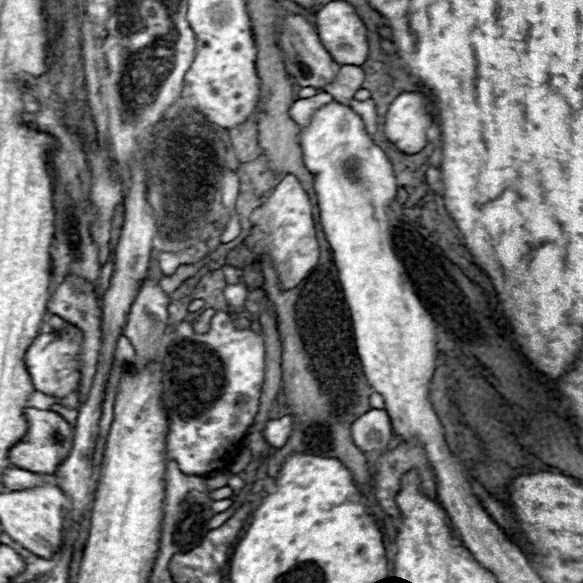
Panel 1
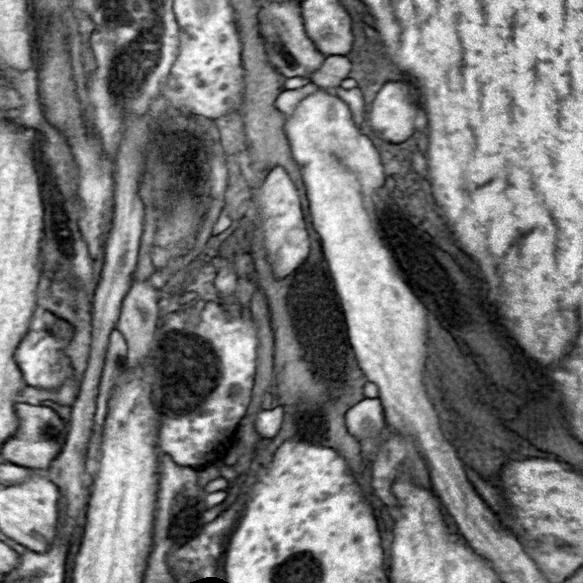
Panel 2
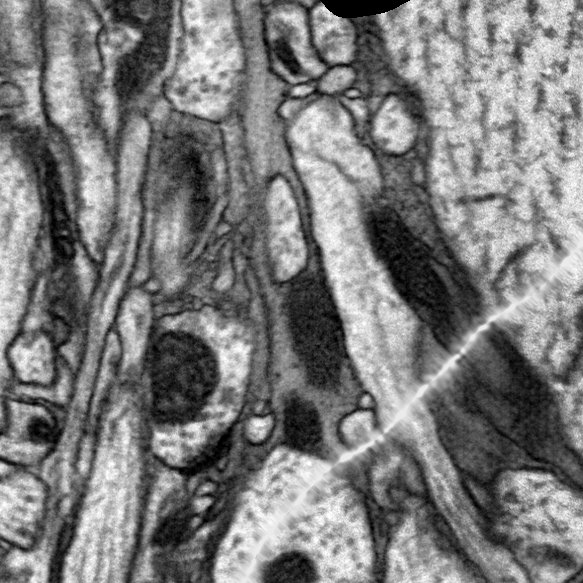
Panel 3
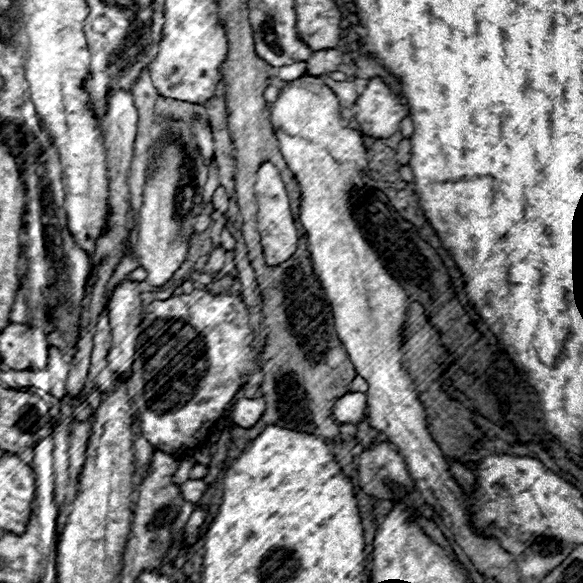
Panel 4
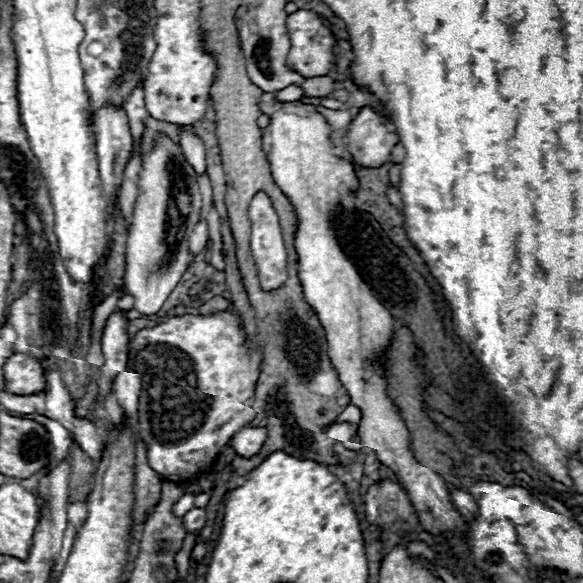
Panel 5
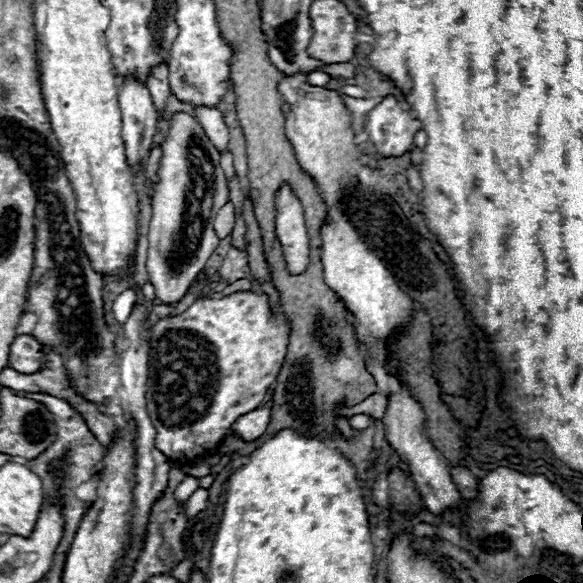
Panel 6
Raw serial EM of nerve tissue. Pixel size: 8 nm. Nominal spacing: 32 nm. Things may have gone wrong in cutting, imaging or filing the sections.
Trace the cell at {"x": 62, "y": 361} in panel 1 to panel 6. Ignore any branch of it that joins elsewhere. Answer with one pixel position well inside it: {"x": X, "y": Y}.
{"x": 26, "y": 354}

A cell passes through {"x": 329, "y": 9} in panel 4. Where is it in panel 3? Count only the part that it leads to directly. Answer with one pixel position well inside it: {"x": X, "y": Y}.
{"x": 334, "y": 37}

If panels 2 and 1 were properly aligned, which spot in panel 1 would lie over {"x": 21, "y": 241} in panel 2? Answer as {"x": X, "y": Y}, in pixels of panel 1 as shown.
{"x": 32, "y": 245}

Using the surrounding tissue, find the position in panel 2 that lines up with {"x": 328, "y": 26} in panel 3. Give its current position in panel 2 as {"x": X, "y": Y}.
{"x": 321, "y": 18}

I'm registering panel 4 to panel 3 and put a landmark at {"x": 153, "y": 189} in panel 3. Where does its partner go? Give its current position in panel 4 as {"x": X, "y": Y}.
{"x": 141, "y": 176}

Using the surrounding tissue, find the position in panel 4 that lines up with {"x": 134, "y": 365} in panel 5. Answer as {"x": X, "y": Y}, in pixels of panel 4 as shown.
{"x": 144, "y": 340}

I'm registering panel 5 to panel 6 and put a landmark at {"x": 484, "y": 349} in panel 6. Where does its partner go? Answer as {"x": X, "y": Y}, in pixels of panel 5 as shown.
{"x": 462, "y": 361}

